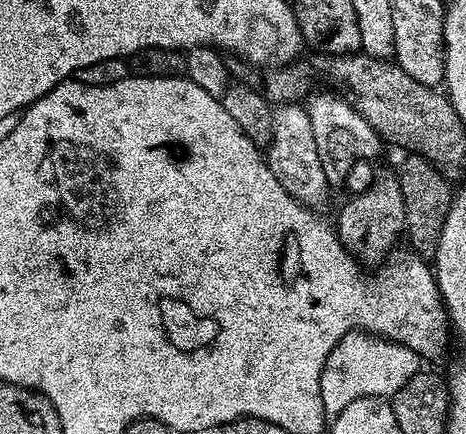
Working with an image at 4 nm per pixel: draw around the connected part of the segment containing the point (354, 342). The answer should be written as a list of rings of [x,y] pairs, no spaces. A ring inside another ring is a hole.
[[[350,331],[336,344],[336,348],[329,353],[324,369],[320,376],[320,396],[329,417],[337,416],[350,402],[364,396],[390,398],[404,386],[416,373],[421,371],[422,359],[406,345],[390,342],[377,335],[367,334],[365,331]]]

